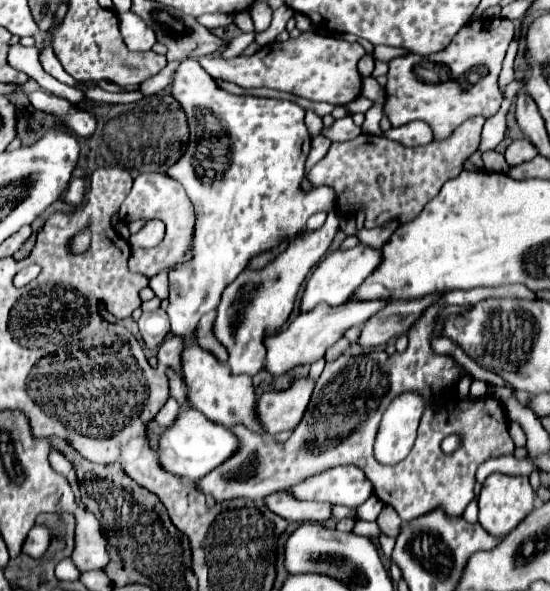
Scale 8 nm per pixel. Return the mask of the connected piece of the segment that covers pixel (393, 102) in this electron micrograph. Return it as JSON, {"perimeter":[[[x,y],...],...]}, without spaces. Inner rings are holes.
{"perimeter":[[[476,19],[462,27],[454,41],[440,53],[426,57],[406,55],[392,59],[384,105],[384,115],[390,119],[392,127],[422,119],[430,125],[434,141],[442,141],[448,139],[454,129],[470,117],[492,117],[502,103],[498,75],[512,37],[514,23],[510,19]],[[470,75],[480,75],[480,79],[468,89],[462,89],[462,79],[470,79]]]}

